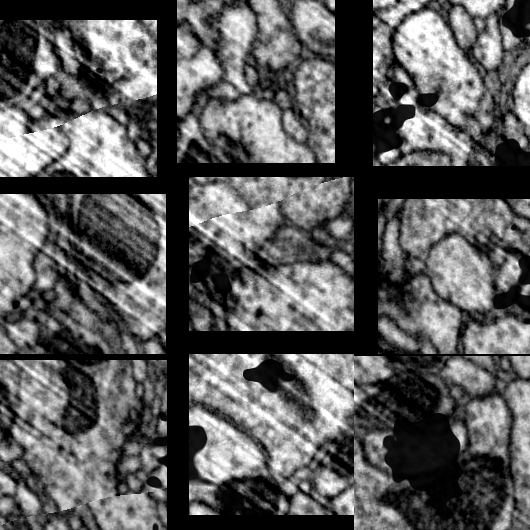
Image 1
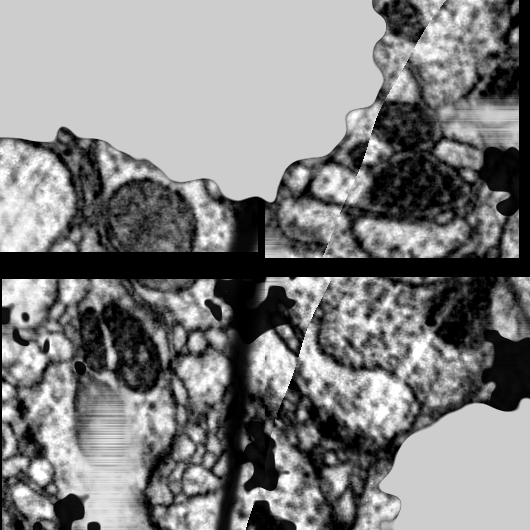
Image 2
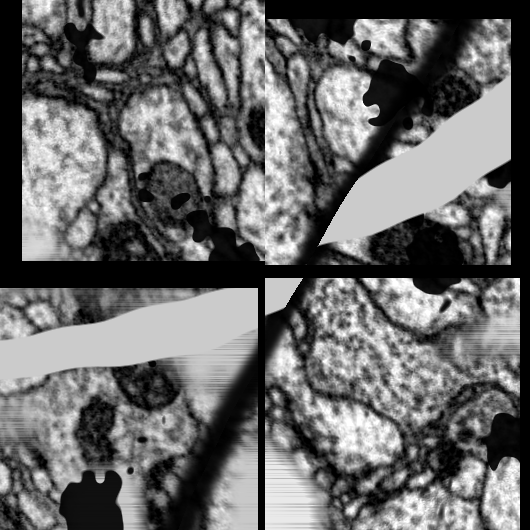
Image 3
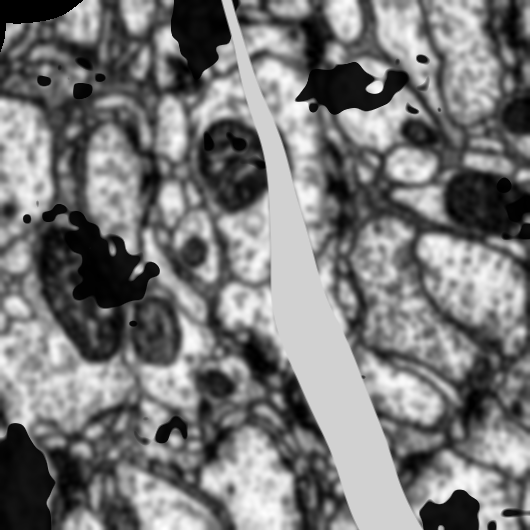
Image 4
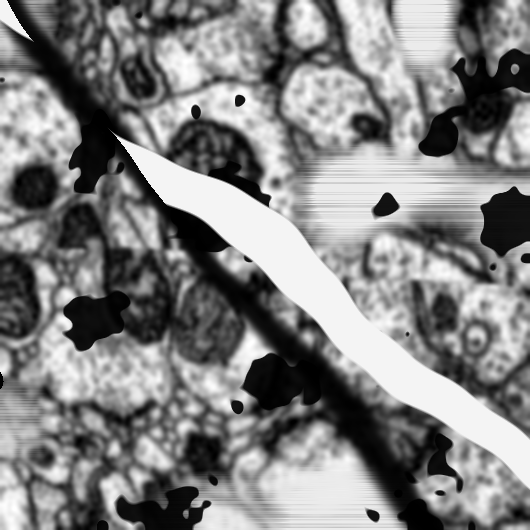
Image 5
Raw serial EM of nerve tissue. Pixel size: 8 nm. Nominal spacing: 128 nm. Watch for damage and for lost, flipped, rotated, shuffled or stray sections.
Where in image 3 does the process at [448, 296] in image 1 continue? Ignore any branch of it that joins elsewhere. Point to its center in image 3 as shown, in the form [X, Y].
[113, 38]

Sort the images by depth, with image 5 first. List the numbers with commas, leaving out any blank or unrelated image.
5, 4, 3, 2, 1

